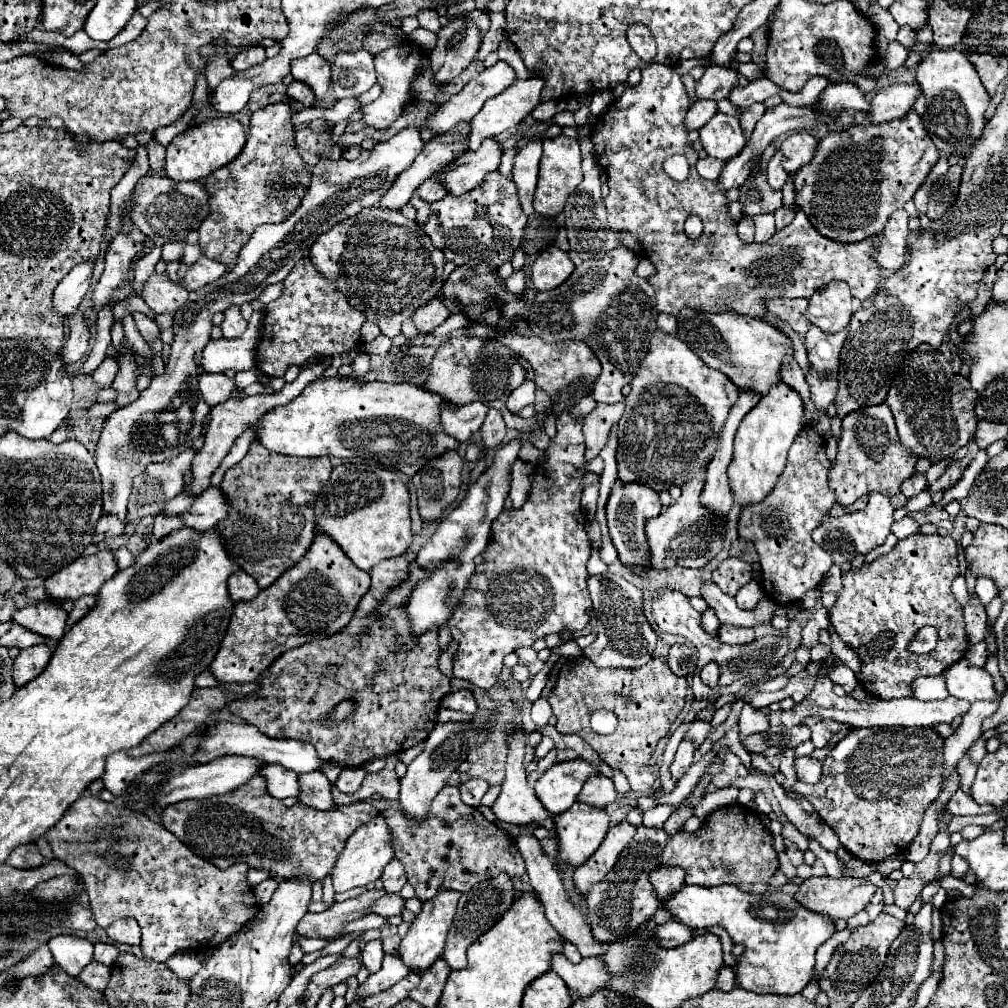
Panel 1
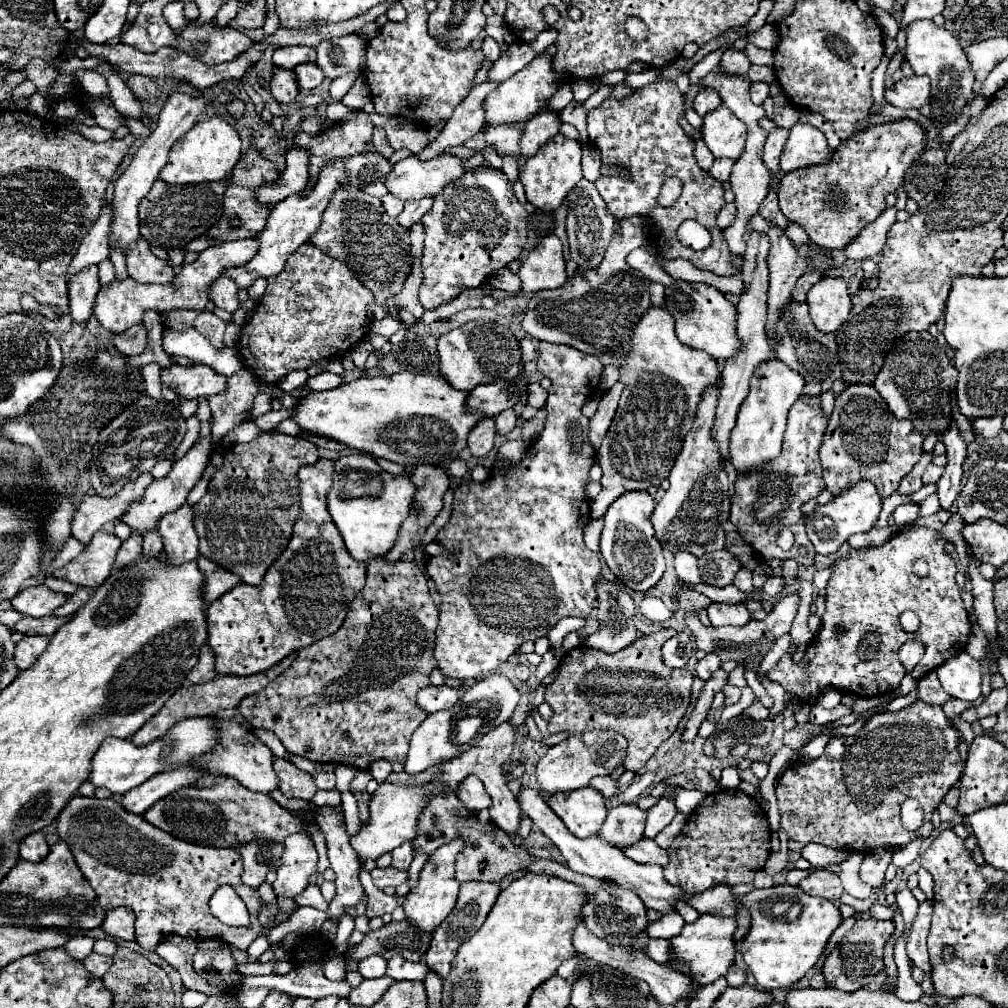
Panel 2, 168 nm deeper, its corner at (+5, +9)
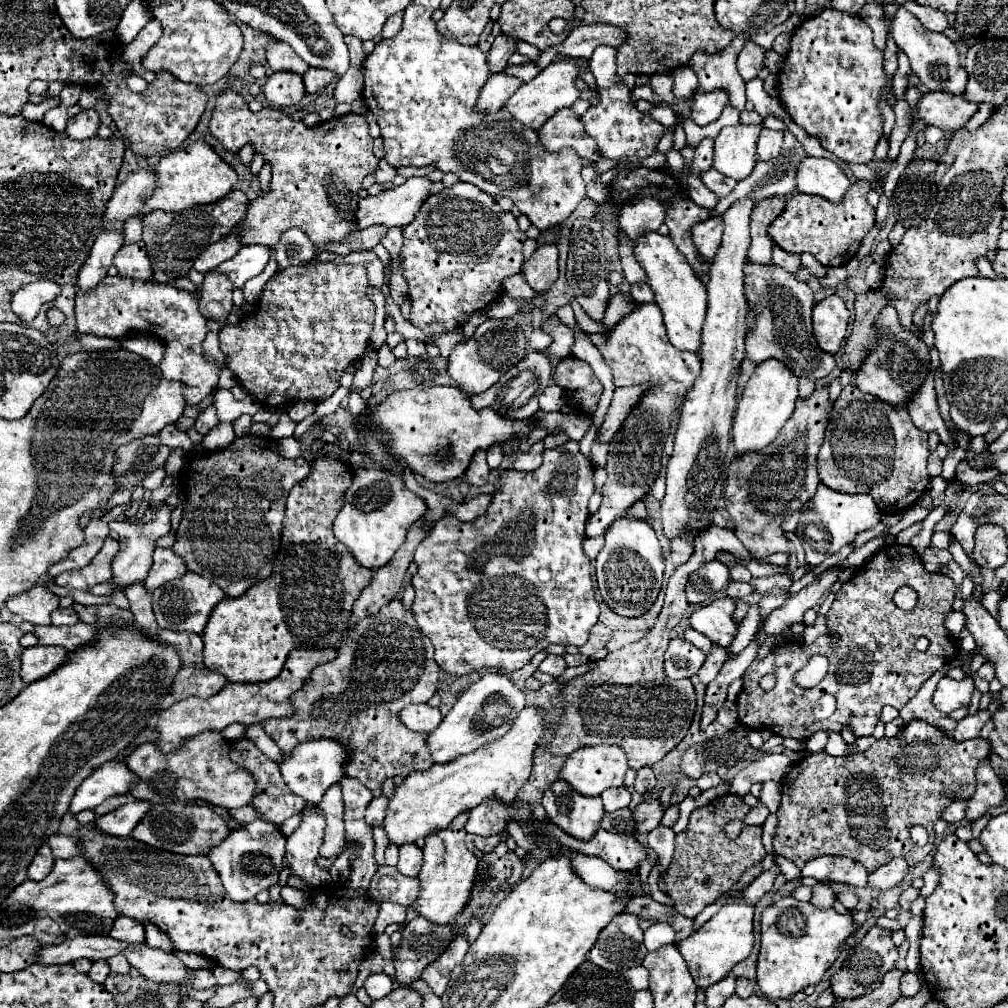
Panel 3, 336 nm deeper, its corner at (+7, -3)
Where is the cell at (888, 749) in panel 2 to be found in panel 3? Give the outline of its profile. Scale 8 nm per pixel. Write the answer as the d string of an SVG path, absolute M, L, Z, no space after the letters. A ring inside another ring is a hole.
M911 720L899 730L895 738L883 736L881 740L875 740L875 744L865 752L839 758L829 756L827 752L815 752L809 758L797 762L783 780L783 796L777 810L779 826L773 848L777 854L789 858L797 868L803 868L807 860L817 856L847 856L855 862L861 862L869 872L871 868L881 866L895 856L903 856L909 866L915 866L933 850L933 824L941 818L945 806L957 798L967 800L973 794L973 772L977 768L977 760L989 758L989 754L989 740L973 738L957 742L925 720ZM911 824L921 824L929 832L929 842L923 848L911 842L907 832L907 826Z

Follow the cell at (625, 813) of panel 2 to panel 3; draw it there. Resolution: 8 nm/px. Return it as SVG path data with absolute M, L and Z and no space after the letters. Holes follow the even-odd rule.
M649 800L649 802L641 802L635 808L635 828L633 834L647 834L651 832L663 818L663 808L657 800Z

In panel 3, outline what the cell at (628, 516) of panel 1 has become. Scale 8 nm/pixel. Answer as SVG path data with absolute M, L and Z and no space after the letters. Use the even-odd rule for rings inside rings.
M623 516L621 520L615 520L605 532L605 546L595 558L597 586L601 598L619 616L641 616L651 608L661 590L663 568L663 552L653 526L647 520Z

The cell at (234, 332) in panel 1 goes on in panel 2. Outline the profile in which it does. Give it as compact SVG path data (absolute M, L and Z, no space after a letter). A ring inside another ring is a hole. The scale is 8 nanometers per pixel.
M219 276L213 284L211 284L211 292L209 298L217 308L223 308L227 312L235 312L239 308L239 298L237 298L237 290L235 282L229 276Z

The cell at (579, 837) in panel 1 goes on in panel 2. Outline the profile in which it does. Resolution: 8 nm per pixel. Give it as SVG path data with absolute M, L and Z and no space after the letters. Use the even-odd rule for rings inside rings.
M591 786L549 796L547 804L565 822L565 826L581 838L597 834L607 816L603 794Z

